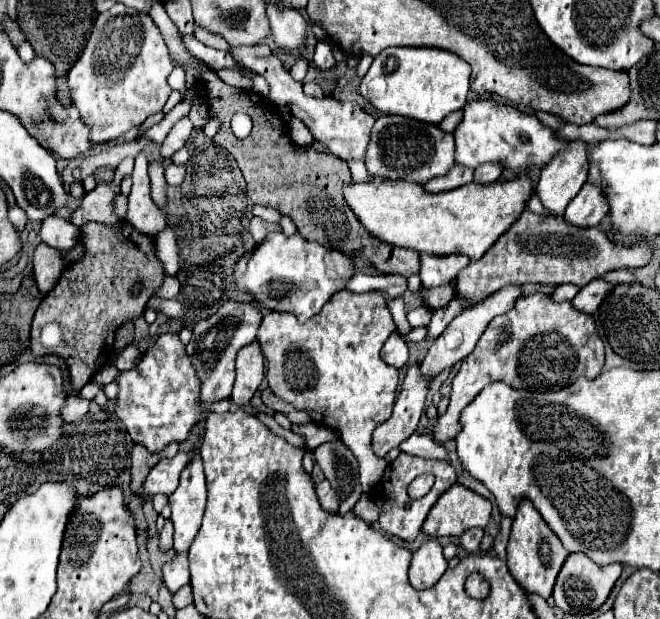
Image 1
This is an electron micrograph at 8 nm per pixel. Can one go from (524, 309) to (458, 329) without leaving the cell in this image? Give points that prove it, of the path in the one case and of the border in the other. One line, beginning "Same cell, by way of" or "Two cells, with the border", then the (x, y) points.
Two cells, with the border (461, 361), (475, 349), (479, 338), (487, 329), (489, 322), (493, 318), (508, 312), (522, 295)

